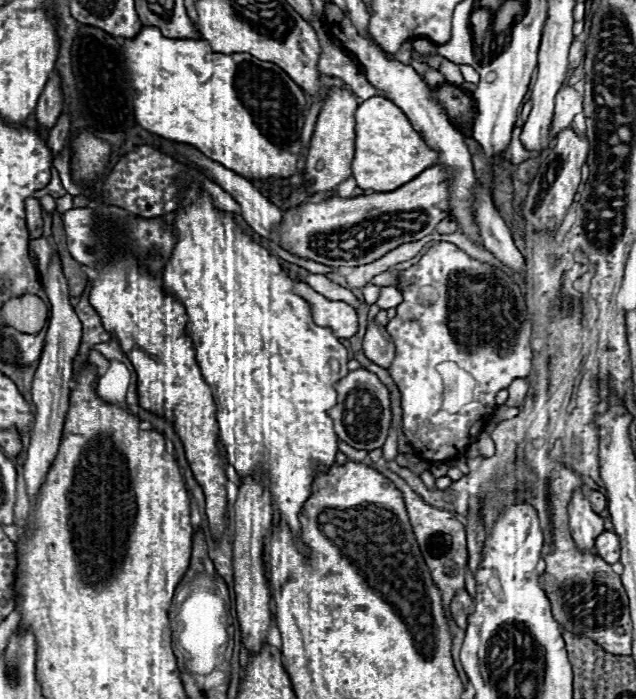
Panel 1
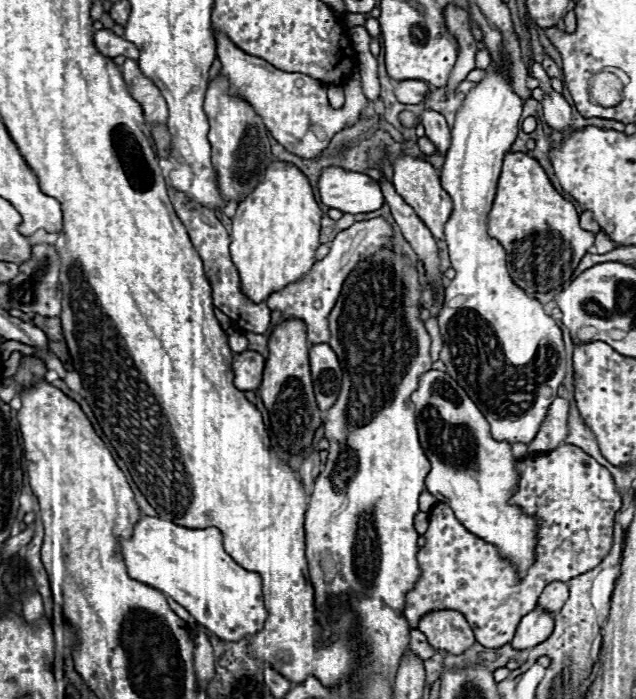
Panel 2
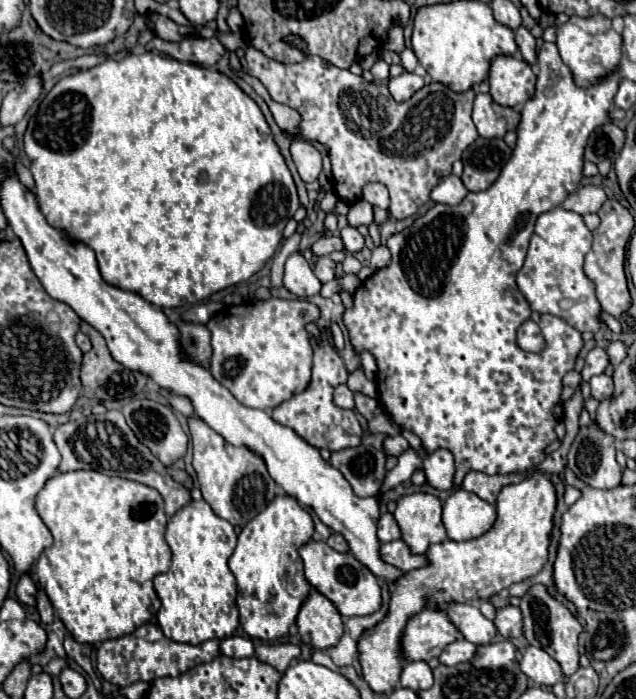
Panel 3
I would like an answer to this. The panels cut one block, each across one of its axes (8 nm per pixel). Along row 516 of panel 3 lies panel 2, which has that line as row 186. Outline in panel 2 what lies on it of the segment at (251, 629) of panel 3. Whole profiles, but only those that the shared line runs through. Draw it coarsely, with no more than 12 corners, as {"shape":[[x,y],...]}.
{"shape":[[270,162],[238,202],[230,254],[252,302],[320,246],[308,178]]}

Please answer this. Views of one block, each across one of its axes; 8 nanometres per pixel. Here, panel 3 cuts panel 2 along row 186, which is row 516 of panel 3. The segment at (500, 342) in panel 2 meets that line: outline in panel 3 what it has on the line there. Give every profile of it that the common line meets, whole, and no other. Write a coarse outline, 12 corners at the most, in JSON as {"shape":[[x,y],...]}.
{"shape":[[458,488],[444,502],[450,540],[492,528],[496,506]]}

